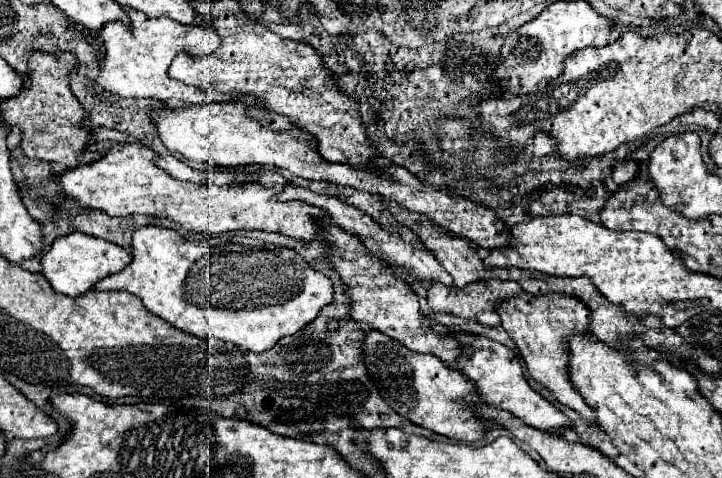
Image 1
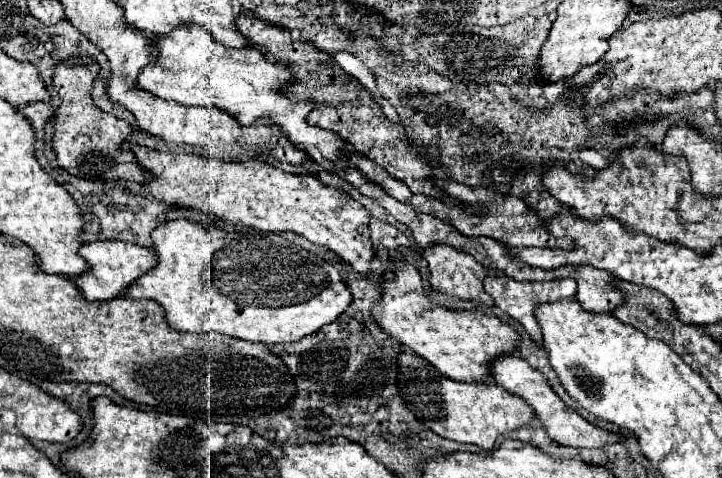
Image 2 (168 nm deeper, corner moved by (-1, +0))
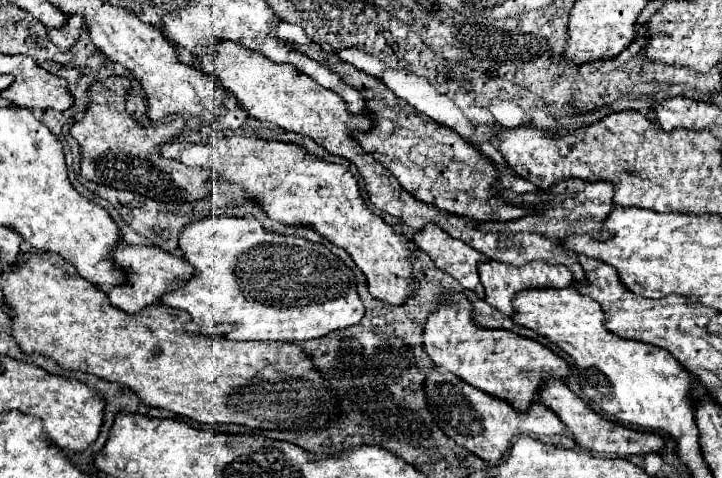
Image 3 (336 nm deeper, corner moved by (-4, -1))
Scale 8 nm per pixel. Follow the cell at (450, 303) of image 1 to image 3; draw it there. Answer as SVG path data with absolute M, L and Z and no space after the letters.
M424 226L412 238L420 250L424 250L436 266L456 278L464 288L474 290L480 284L478 262L484 260L484 254L466 246L462 240L450 238L440 226Z

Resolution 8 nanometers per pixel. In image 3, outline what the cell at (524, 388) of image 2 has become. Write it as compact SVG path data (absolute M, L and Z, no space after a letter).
M550 378L546 380L546 384L542 386L542 392L538 392L538 400L548 406L550 410L554 410L558 414L558 418L568 426L568 430L574 434L576 442L582 448L588 448L592 452L602 452L602 454L618 454L622 458L632 456L632 454L658 454L660 450L664 450L664 438L660 434L654 432L638 432L638 430L630 430L618 422L612 422L608 418L602 418L600 414L596 414L594 410L588 408L588 404L584 400L580 400L568 386L564 380L560 378Z

